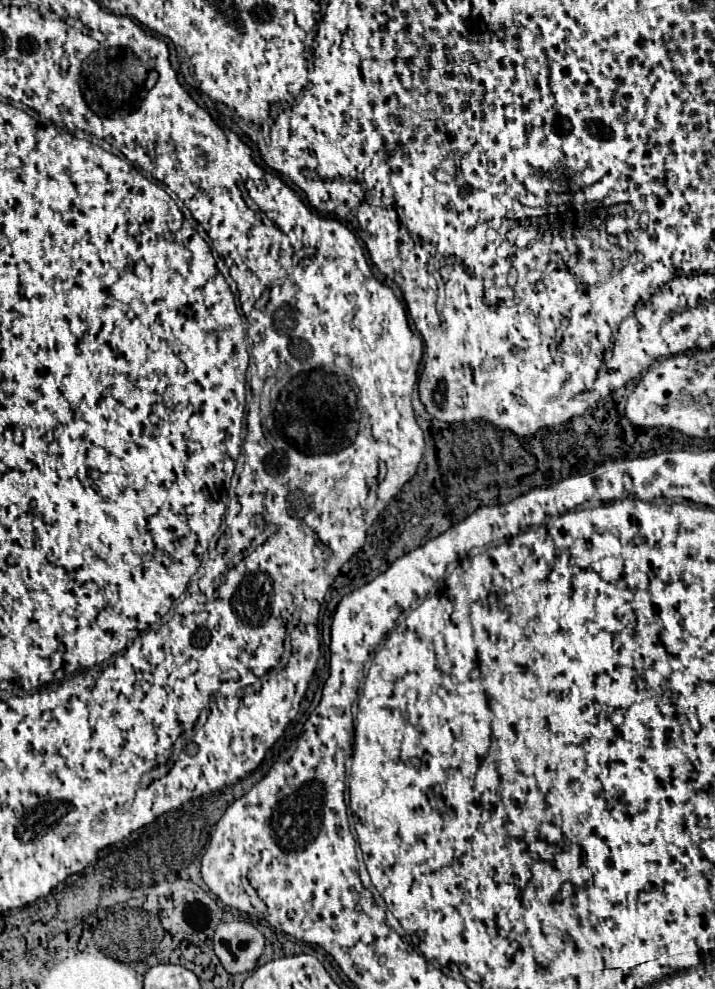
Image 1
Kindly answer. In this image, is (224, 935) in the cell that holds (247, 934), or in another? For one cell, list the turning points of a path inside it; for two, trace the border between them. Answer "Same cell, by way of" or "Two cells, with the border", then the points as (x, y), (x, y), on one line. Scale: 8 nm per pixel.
Same cell, by way of (236, 928)

